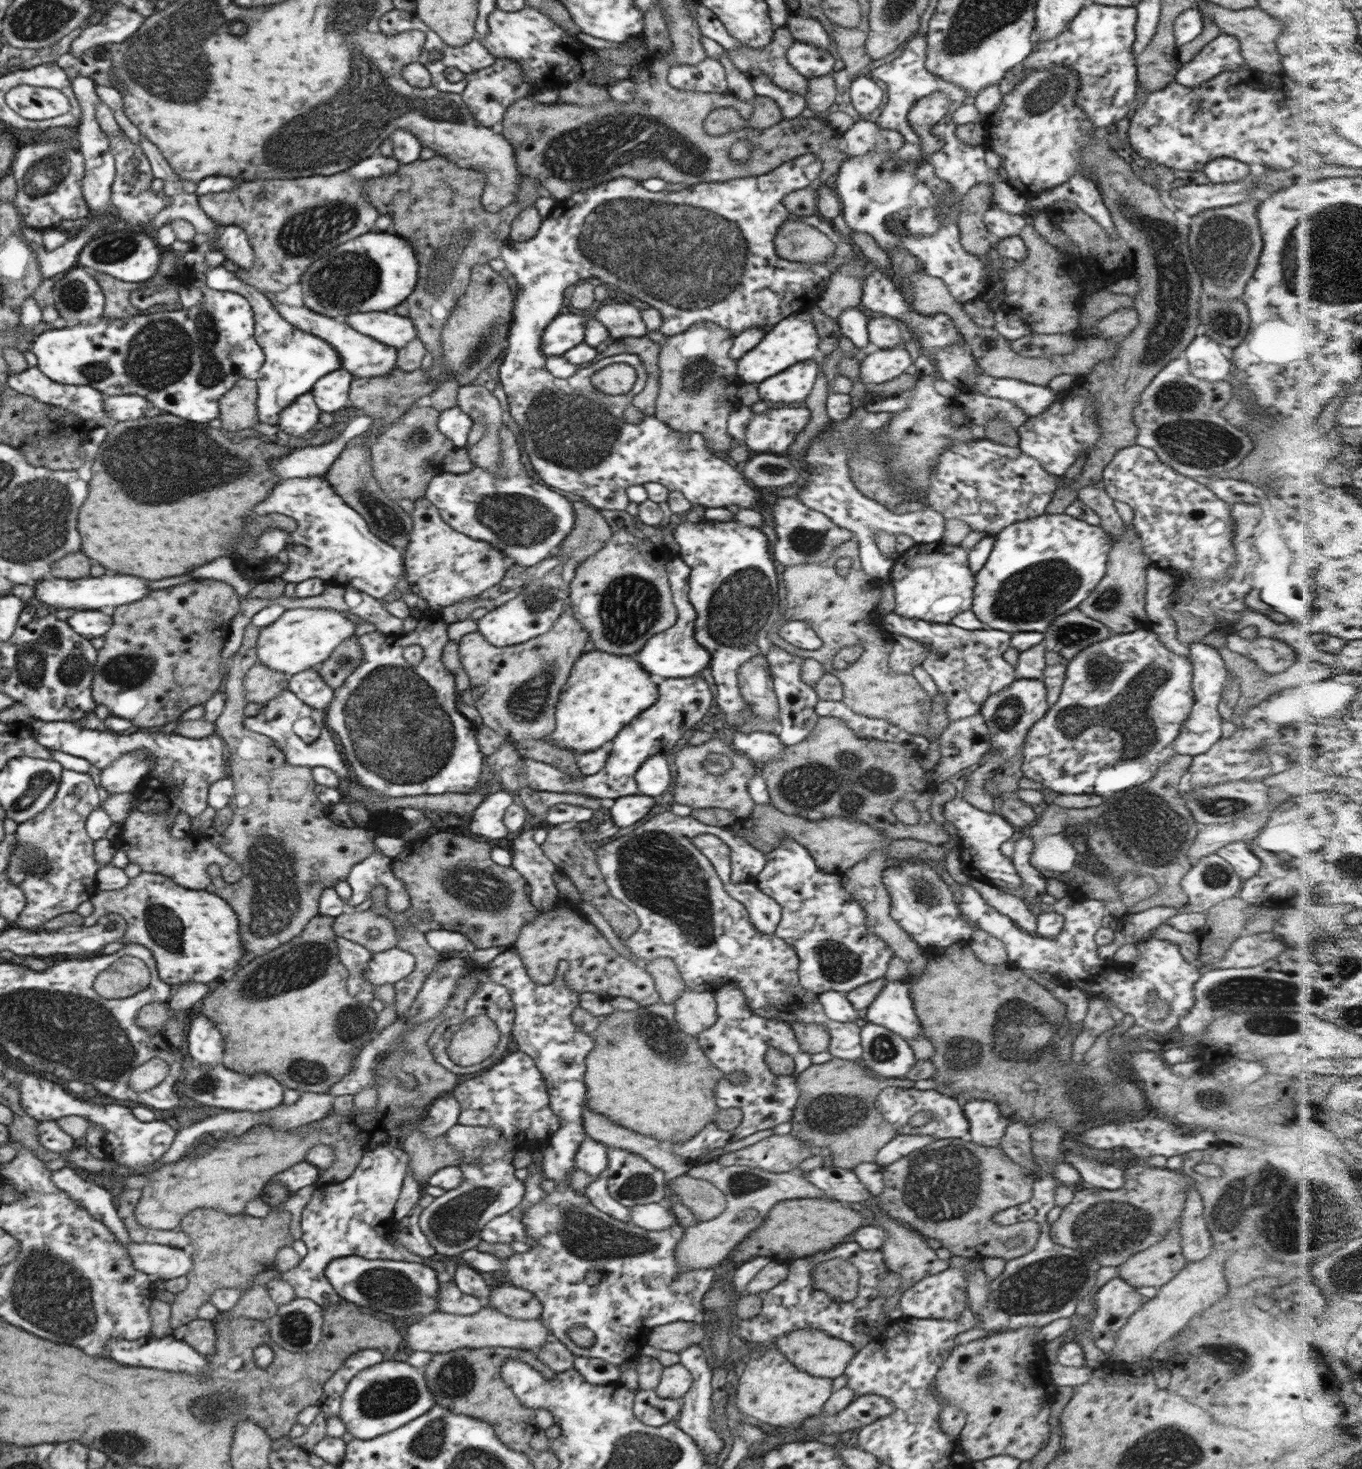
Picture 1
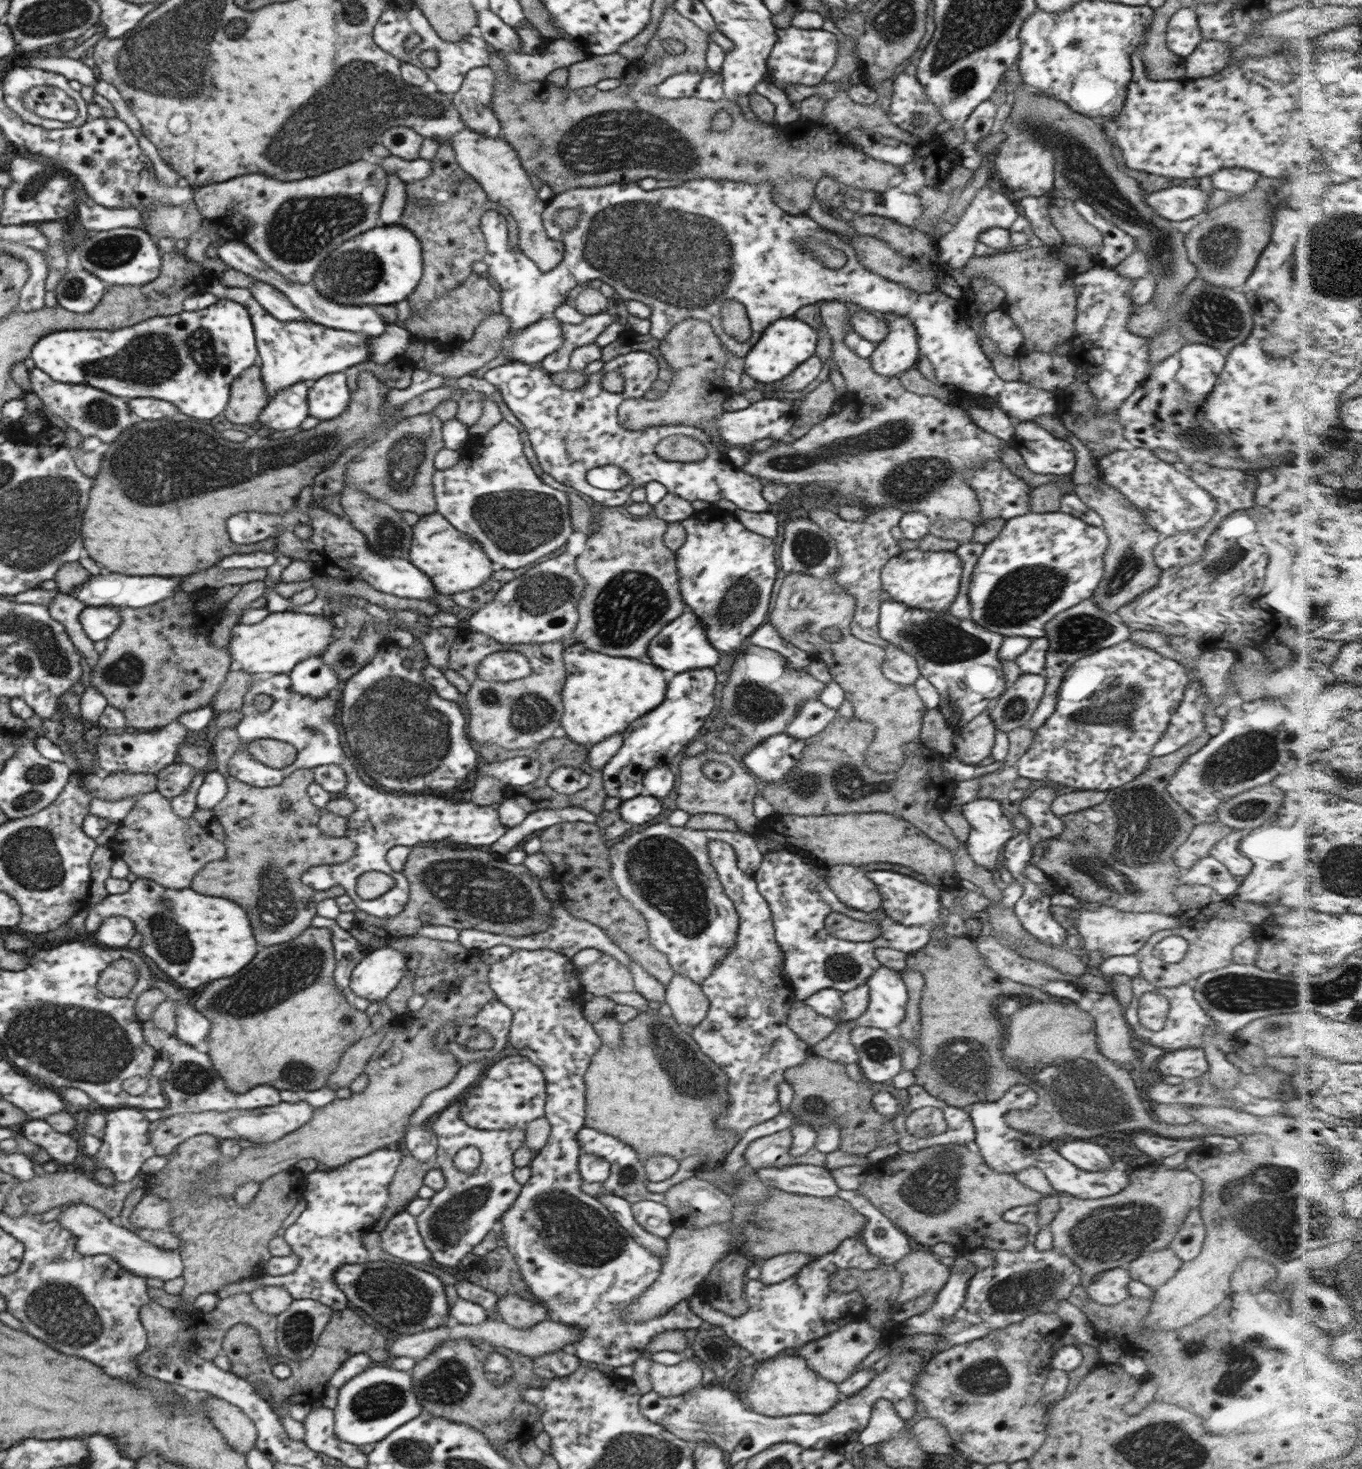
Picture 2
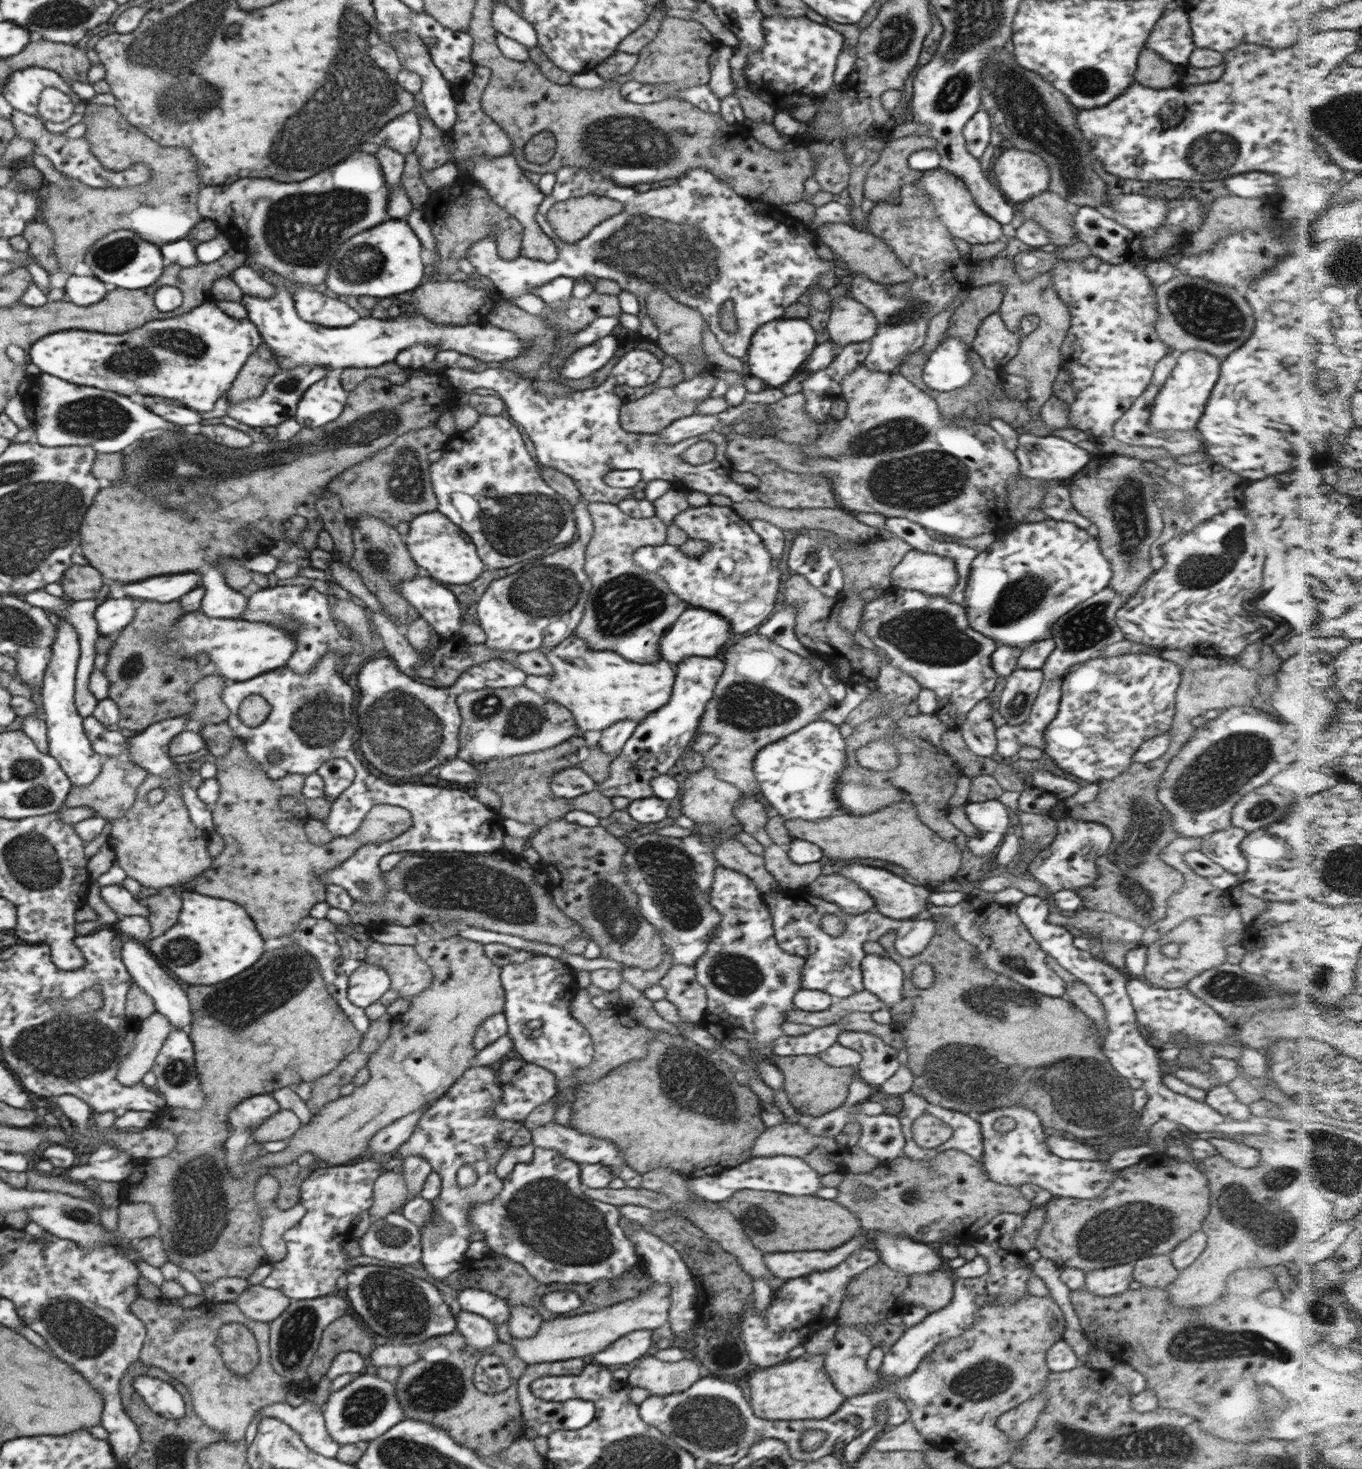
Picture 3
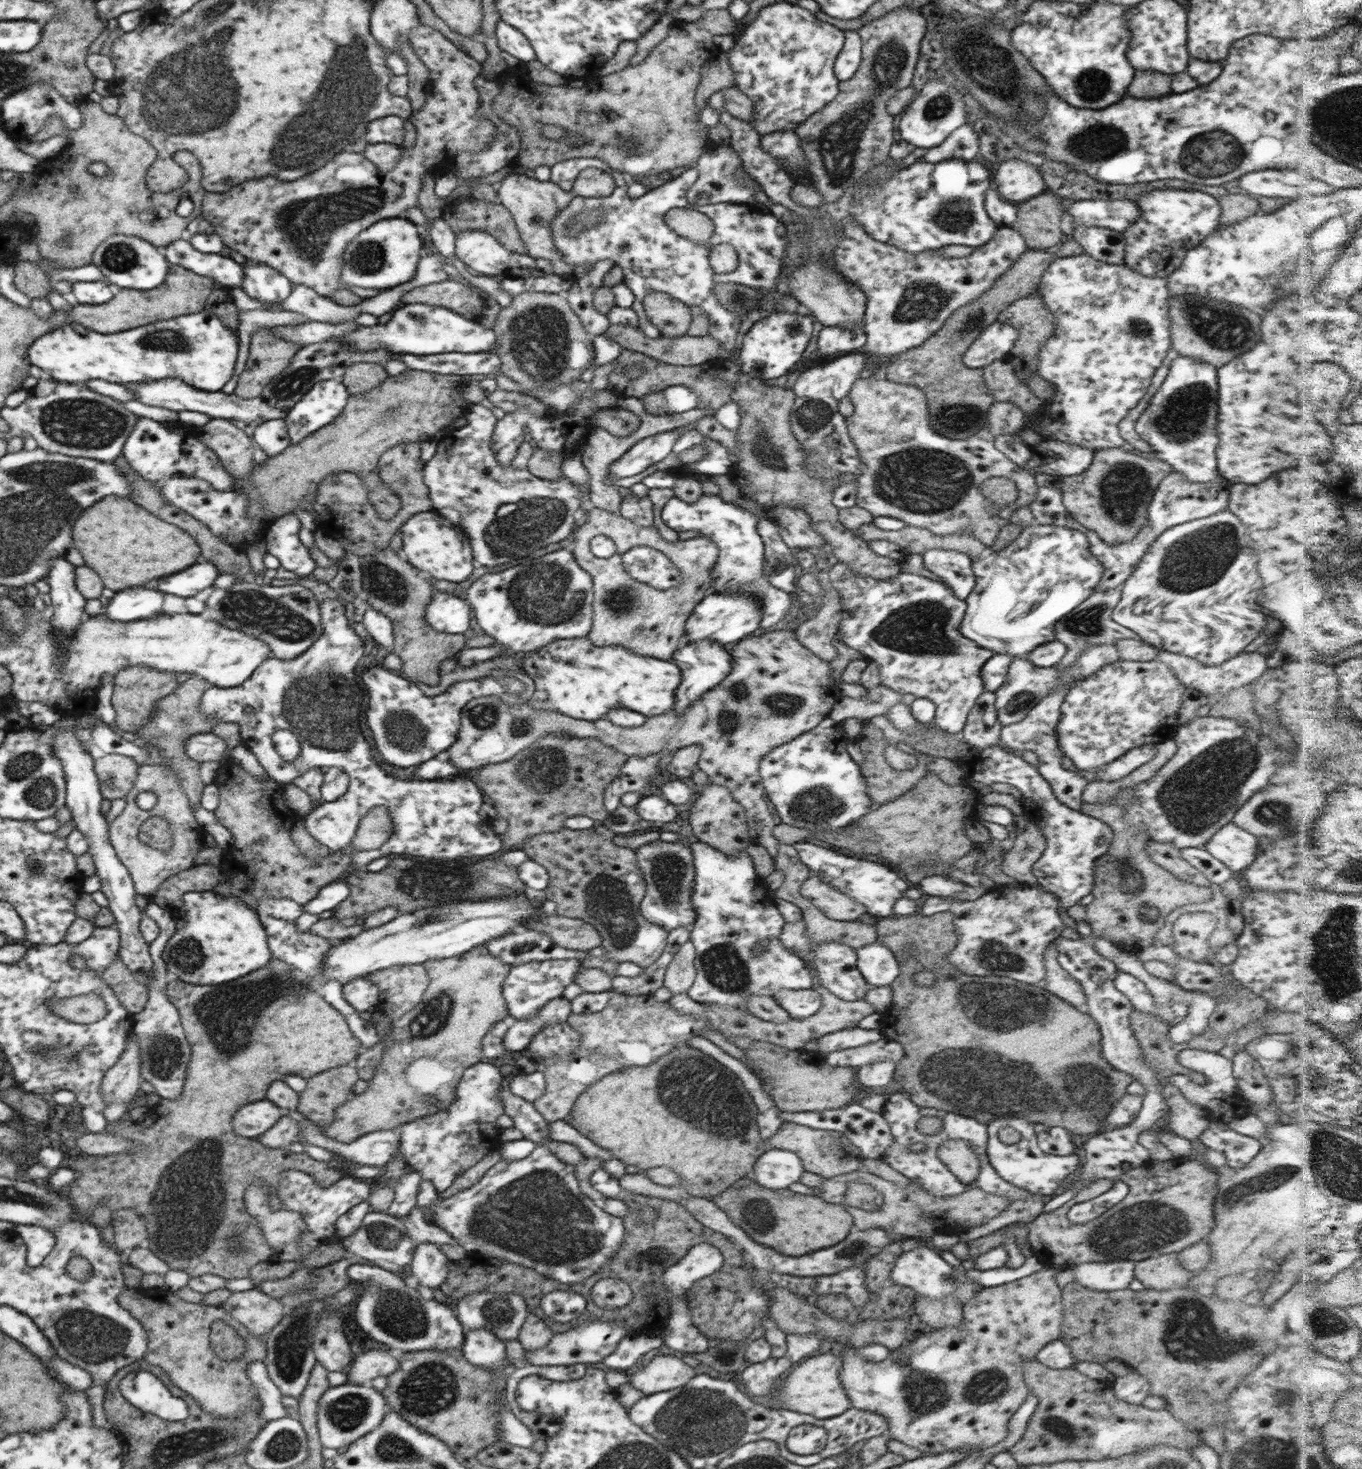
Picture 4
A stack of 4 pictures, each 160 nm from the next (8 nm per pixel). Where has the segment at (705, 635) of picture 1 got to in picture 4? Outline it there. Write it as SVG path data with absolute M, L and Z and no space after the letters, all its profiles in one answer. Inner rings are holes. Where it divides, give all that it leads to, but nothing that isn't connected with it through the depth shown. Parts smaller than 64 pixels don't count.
M699 496L699 500L688 503L677 498L667 500L661 507L660 518L676 531L697 530L701 537L709 539L718 548L718 555L710 574L711 593L747 593L762 608L759 630L769 631L785 620L798 616L798 600L783 590L771 586L762 574L762 540L756 531L758 518L733 503L721 501L717 496ZM633 546L622 554L621 562L631 578L659 591L669 590L680 581L677 567L662 552L648 546Z

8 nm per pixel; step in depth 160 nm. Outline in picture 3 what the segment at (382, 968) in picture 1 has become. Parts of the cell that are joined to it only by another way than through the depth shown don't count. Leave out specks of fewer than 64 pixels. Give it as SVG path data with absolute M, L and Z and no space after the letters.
M363 962L348 978L346 997L351 1004L365 1008L378 1000L390 984L383 969Z

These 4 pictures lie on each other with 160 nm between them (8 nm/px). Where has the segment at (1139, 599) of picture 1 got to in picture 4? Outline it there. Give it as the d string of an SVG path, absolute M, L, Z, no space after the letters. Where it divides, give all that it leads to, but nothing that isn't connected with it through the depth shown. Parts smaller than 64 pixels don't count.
M1124 447L1097 450L1081 474L1059 478L1062 503L1079 524L1092 530L1104 543L1127 544L1146 525L1146 510L1151 496L1162 478L1171 471L1166 462L1139 457Z

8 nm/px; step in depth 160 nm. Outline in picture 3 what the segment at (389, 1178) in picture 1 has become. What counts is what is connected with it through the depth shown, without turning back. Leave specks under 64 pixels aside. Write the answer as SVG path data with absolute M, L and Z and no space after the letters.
M364 1158L362 1162L353 1164L320 1165L300 1182L298 1204L305 1209L304 1215L295 1226L283 1233L286 1255L272 1264L271 1272L260 1282L261 1286L280 1290L283 1296L293 1301L304 1301L339 1293L335 1289L335 1282L341 1274L349 1270L349 1267L347 1268L349 1257L341 1251L341 1244L349 1237L353 1218L371 1206L374 1180L383 1172L379 1169L379 1165L380 1162L374 1161L374 1159L366 1160Z

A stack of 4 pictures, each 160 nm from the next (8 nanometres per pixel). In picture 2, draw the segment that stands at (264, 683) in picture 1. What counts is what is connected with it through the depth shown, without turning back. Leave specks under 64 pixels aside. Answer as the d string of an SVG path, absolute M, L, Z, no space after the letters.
M228 670L210 700L210 707L216 714L229 710L238 710L242 703L242 696L247 692L251 681L257 678L259 676L247 674L242 670Z

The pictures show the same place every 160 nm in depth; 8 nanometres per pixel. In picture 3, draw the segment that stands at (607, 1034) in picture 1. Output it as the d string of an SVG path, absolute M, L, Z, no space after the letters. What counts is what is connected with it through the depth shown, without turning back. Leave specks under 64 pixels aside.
M657 1031L656 1036L648 1042L646 1056L639 1060L630 1060L612 1068L605 1076L594 1080L593 1082L582 1082L575 1090L575 1100L571 1106L573 1114L569 1118L568 1126L578 1130L581 1134L588 1134L593 1138L604 1138L615 1145L624 1162L631 1170L639 1175L649 1172L654 1168L670 1166L679 1175L687 1178L697 1178L703 1175L715 1175L721 1171L733 1168L739 1163L750 1158L750 1150L758 1134L761 1134L765 1126L760 1120L759 1105L760 1102L755 1093L752 1093L745 1083L739 1080L739 1075L732 1070L724 1061L718 1060L710 1051L703 1049L690 1040L679 1035L669 1035L662 1031Z

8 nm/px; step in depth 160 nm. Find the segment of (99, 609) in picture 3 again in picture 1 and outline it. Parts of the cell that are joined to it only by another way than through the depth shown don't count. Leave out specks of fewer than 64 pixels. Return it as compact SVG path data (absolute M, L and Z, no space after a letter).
M99 609L71 612L65 619L68 626L82 638L103 637L111 627L112 618Z

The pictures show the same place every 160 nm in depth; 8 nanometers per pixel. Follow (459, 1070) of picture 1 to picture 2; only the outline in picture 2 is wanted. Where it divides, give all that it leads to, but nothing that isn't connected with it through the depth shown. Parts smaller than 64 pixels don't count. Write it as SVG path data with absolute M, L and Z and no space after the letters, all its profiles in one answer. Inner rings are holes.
M495 997L493 1000L485 1003L485 1006L473 1016L463 1018L459 1026L445 1036L445 1048L451 1050L451 1054L458 1060L458 1068L465 1066L474 1060L483 1061L482 1058L488 1058L484 1062L490 1066L500 1055L507 1041L510 1020L512 1019L511 1010L508 1006L499 1002ZM486 1032L493 1038L493 1044L489 1050L471 1050L466 1049L466 1040L477 1034Z

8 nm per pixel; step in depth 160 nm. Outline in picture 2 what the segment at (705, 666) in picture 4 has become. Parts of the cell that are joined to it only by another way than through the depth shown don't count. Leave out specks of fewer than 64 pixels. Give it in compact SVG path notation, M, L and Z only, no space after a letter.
M711 667L685 670L681 674L675 674L667 682L663 702L651 712L645 713L645 716L637 718L628 726L631 730L621 732L622 743L619 750L599 770L606 796L615 796L625 801L644 794L643 773L654 766L665 766L703 726L713 708L715 685L715 674Z

